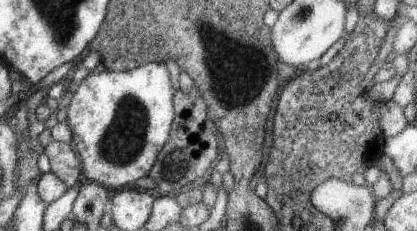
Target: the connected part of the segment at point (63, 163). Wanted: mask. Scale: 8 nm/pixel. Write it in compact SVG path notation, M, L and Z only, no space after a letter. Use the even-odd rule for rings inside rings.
M52 140L43 147L43 153L48 156L50 172L54 173L70 188L81 175L80 159L72 144Z

